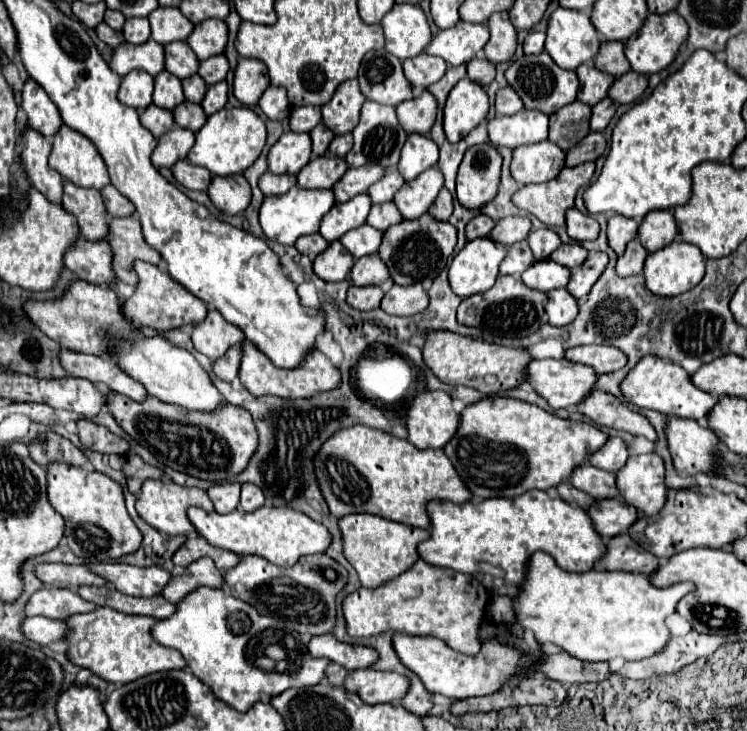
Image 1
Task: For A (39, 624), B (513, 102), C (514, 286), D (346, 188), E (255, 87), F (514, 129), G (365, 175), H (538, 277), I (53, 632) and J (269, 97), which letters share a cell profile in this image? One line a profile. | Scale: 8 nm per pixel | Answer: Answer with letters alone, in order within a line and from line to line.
A I
B
C
D G
E
F
H
J

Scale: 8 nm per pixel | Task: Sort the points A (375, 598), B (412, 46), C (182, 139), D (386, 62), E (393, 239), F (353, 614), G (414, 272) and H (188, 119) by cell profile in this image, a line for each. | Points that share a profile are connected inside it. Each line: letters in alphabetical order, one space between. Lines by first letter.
A F
B
C
D
E G
H

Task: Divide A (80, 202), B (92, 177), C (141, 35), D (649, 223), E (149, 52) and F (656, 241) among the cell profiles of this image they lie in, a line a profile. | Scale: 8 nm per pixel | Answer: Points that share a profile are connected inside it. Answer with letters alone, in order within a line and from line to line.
A
B
C
D F
E

